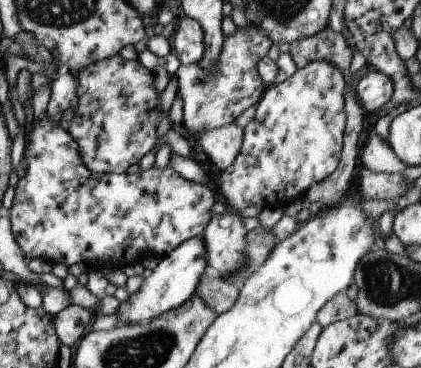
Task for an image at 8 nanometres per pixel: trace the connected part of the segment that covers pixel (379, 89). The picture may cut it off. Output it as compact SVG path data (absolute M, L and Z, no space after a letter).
M380 71L365 72L355 84L354 95L364 111L372 112L391 99L393 86L391 80Z

